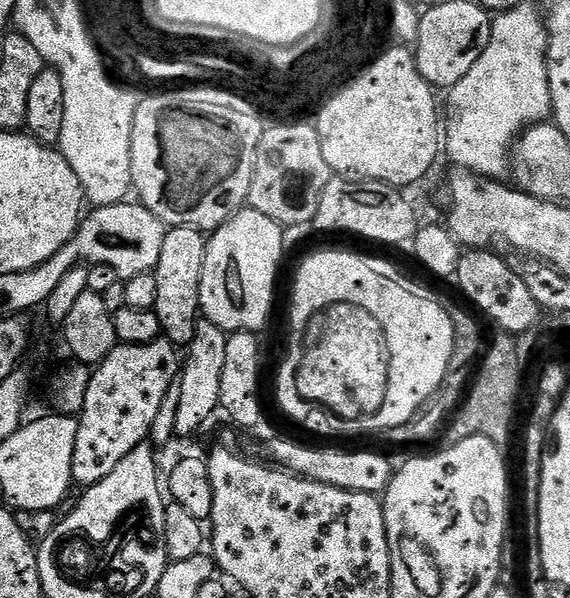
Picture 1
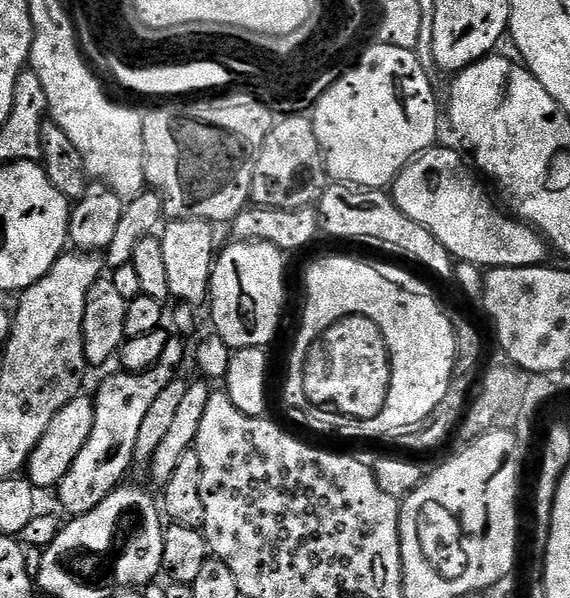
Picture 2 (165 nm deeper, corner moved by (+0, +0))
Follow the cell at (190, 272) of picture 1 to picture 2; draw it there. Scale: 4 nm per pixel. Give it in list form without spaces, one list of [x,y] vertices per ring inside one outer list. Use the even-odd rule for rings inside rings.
[[[168,220],[164,236],[159,237],[162,258],[166,262],[166,286],[173,301],[200,306],[212,291],[212,265],[218,255],[217,229],[207,220]]]

